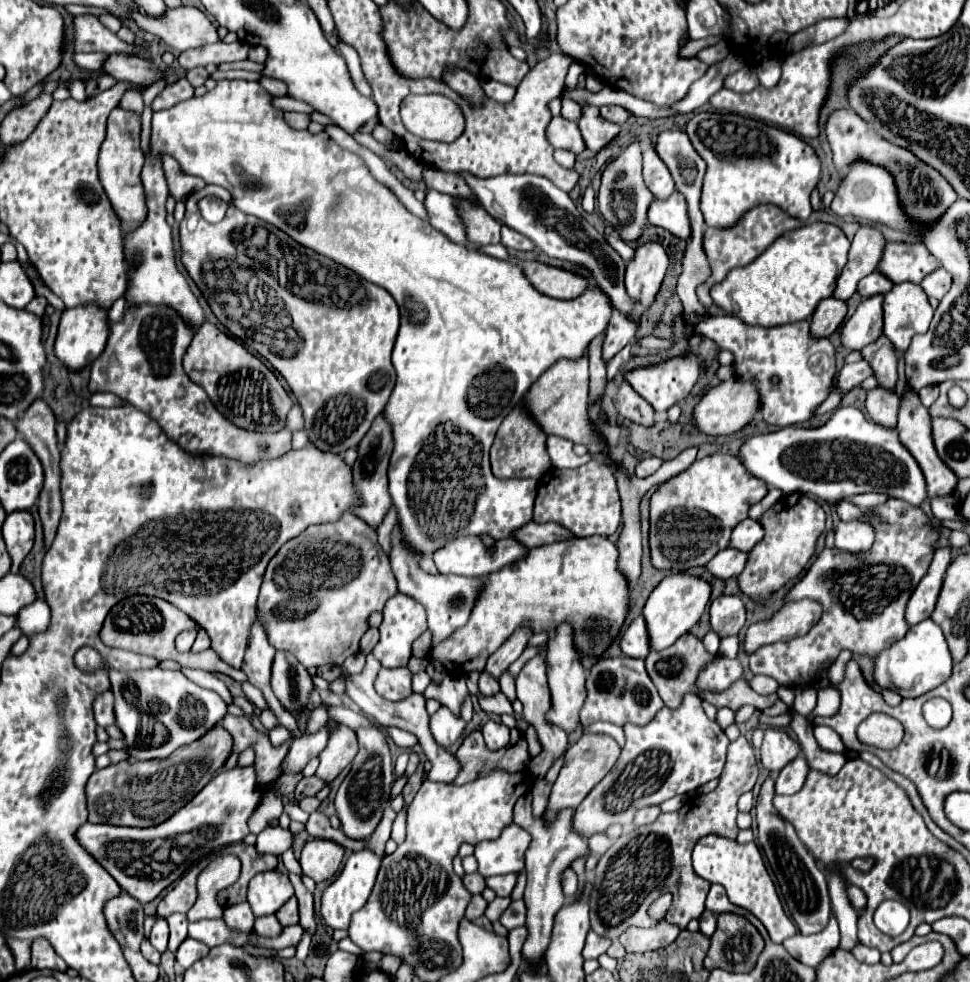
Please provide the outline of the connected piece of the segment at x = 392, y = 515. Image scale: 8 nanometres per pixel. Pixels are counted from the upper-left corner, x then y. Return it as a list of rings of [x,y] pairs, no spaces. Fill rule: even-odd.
[[[391,505],[386,514],[382,524],[377,528],[378,542],[387,554],[391,551],[391,532],[397,522],[397,512],[393,505]]]

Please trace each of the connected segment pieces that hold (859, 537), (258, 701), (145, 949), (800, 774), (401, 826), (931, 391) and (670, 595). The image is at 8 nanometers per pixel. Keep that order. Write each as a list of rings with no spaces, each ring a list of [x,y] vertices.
[[[861,520],[841,522],[835,532],[835,546],[851,554],[867,552],[873,546],[873,540],[875,540],[873,528]]]
[[[243,684],[243,692],[249,698],[249,702],[253,702],[257,708],[267,708],[267,700],[263,698],[263,692],[251,684]]]
[[[145,938],[143,940],[143,944],[141,944],[141,952],[143,952],[143,956],[151,962],[151,964],[159,964],[159,960],[161,960],[161,954],[149,944],[149,938]]]
[[[795,758],[793,762],[789,762],[777,776],[775,780],[775,792],[777,794],[785,794],[785,796],[791,796],[791,794],[797,794],[803,784],[805,784],[805,778],[809,774],[809,764],[805,758]]]
[[[401,810],[401,812],[397,814],[397,818],[395,818],[395,822],[393,822],[391,838],[393,838],[397,844],[401,844],[401,842],[405,840],[405,814],[407,814],[407,810]]]
[[[927,386],[927,388],[919,390],[919,396],[921,396],[923,406],[927,406],[927,408],[929,408],[929,406],[937,400],[937,396],[939,396],[939,388],[937,388],[937,386]]]
[[[669,574],[665,576],[659,586],[651,592],[643,606],[643,618],[647,624],[647,636],[649,636],[649,648],[653,652],[669,648],[681,634],[687,634],[701,618],[705,606],[709,604],[711,586],[701,580],[687,574]]]

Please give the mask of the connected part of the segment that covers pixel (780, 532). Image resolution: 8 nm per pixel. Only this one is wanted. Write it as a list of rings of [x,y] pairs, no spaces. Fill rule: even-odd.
[[[796,492],[791,494],[788,500],[775,502],[767,512],[763,512],[757,522],[763,526],[765,536],[747,554],[747,564],[737,576],[739,590],[747,594],[753,602],[769,598],[773,592],[795,580],[805,570],[809,558],[815,554],[817,538],[825,532],[827,514],[815,498]]]

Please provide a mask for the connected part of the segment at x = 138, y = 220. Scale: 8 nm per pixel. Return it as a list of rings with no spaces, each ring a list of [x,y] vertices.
[[[118,106],[111,111],[107,122],[107,138],[103,142],[103,150],[99,154],[99,180],[105,188],[105,194],[111,200],[111,206],[121,220],[121,234],[127,236],[135,232],[147,218],[145,190],[141,184],[141,168],[145,156],[139,148],[141,134],[141,116],[125,111]]]

